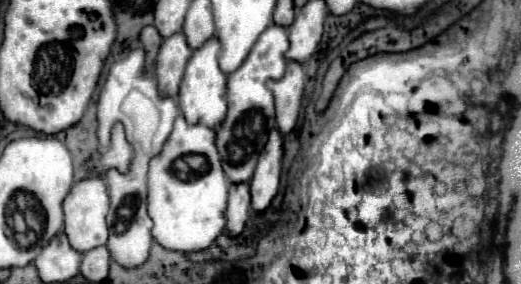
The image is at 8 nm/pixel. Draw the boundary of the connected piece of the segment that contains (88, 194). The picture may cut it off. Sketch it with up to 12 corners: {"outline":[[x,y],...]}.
{"outline":[[103,178],[73,184],[63,202],[65,234],[83,254],[107,244]]}

